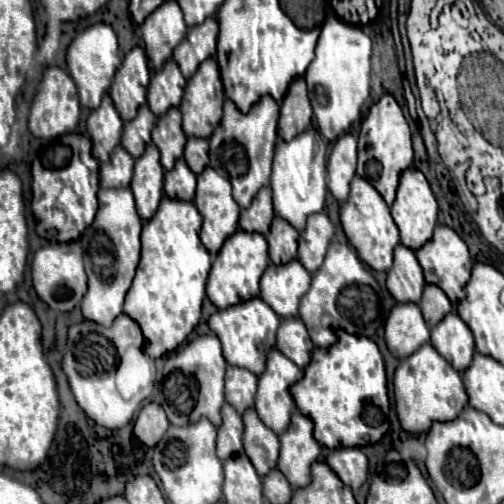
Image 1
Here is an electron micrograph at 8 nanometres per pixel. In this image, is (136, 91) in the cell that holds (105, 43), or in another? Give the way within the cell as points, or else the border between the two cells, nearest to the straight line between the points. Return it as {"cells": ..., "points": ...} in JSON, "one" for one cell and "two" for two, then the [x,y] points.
{"cells":"two","points":[[109,93],[109,89],[112,85],[114,76],[117,74],[118,68],[121,66],[121,61],[123,60],[122,56]]}

